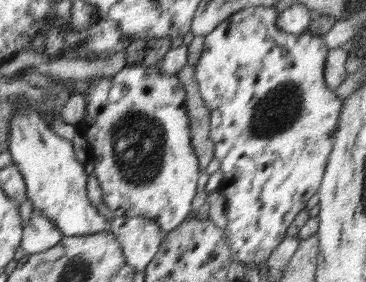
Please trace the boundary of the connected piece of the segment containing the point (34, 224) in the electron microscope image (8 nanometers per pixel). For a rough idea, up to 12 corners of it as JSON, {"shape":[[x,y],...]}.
{"shape":[[33,210],[20,246],[27,255],[63,236],[54,221]]}

